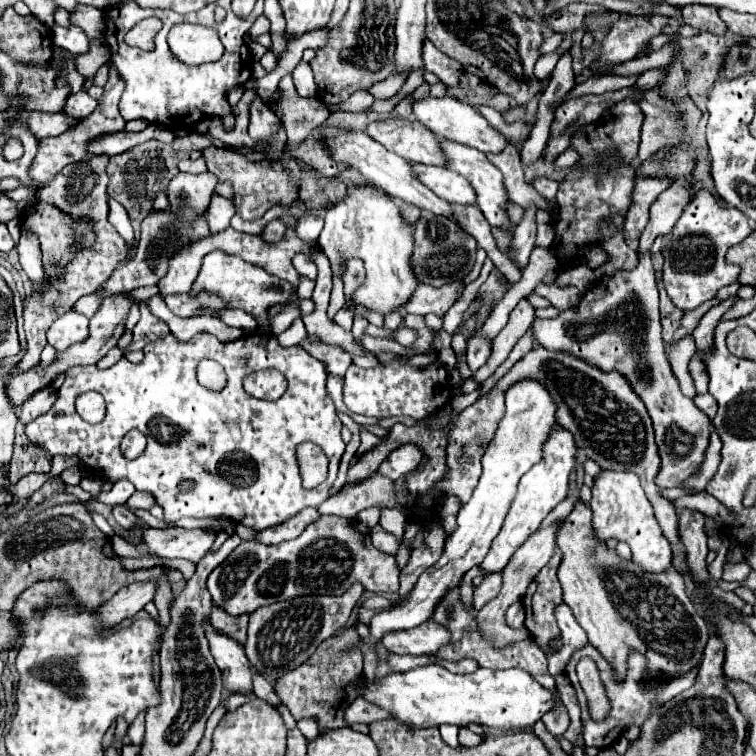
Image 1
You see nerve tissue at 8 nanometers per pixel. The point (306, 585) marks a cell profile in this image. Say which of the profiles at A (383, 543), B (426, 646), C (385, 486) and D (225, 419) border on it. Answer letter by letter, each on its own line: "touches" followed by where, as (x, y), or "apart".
A: touches (377, 548)
B: apart
C: touches (336, 515)
D: touches (248, 527)

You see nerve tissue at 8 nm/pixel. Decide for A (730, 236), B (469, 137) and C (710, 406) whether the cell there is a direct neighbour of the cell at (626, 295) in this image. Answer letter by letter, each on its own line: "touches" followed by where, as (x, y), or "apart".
A: touches (680, 215)
B: apart
C: touches (700, 409)

